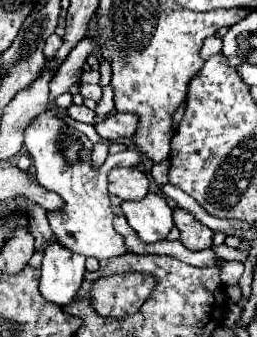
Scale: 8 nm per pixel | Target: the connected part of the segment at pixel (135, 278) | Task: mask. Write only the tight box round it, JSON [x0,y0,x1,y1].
[94,275,154,317]

